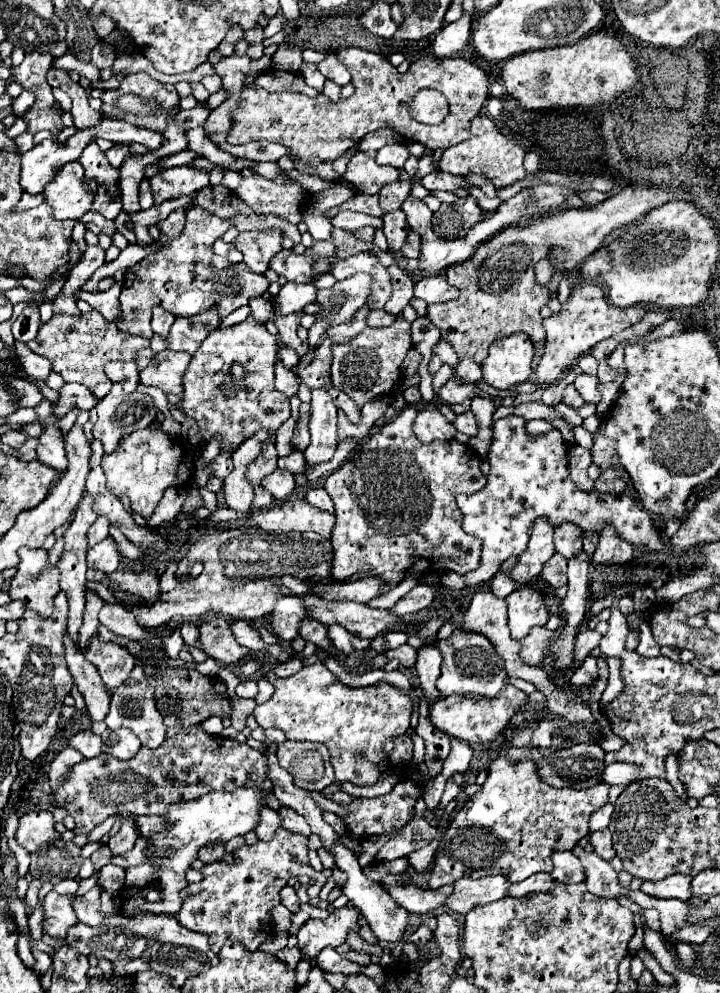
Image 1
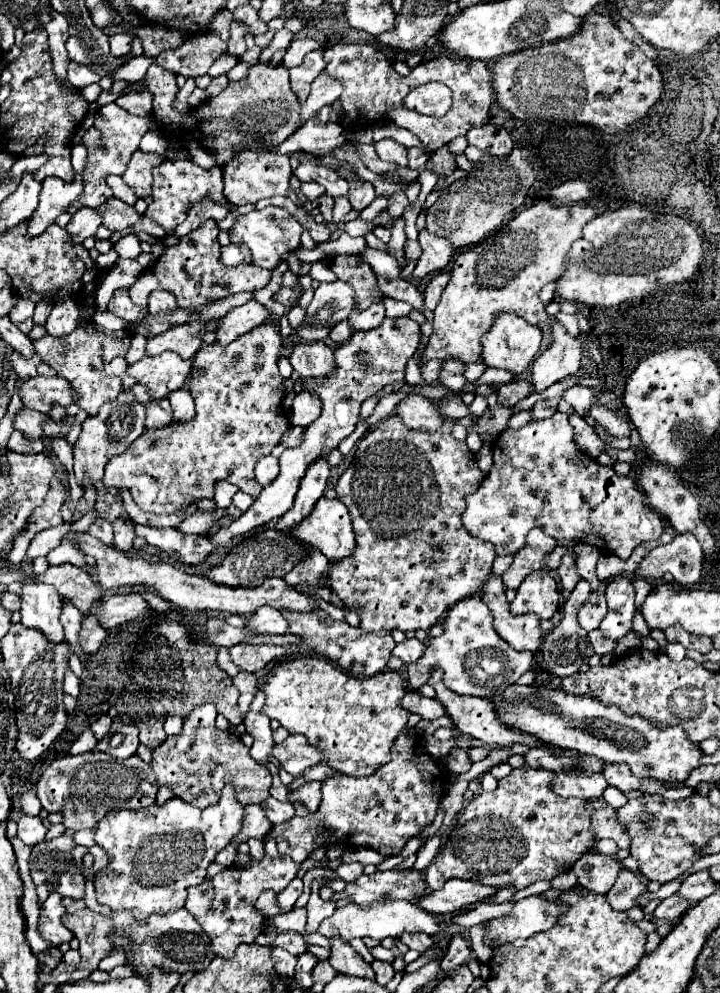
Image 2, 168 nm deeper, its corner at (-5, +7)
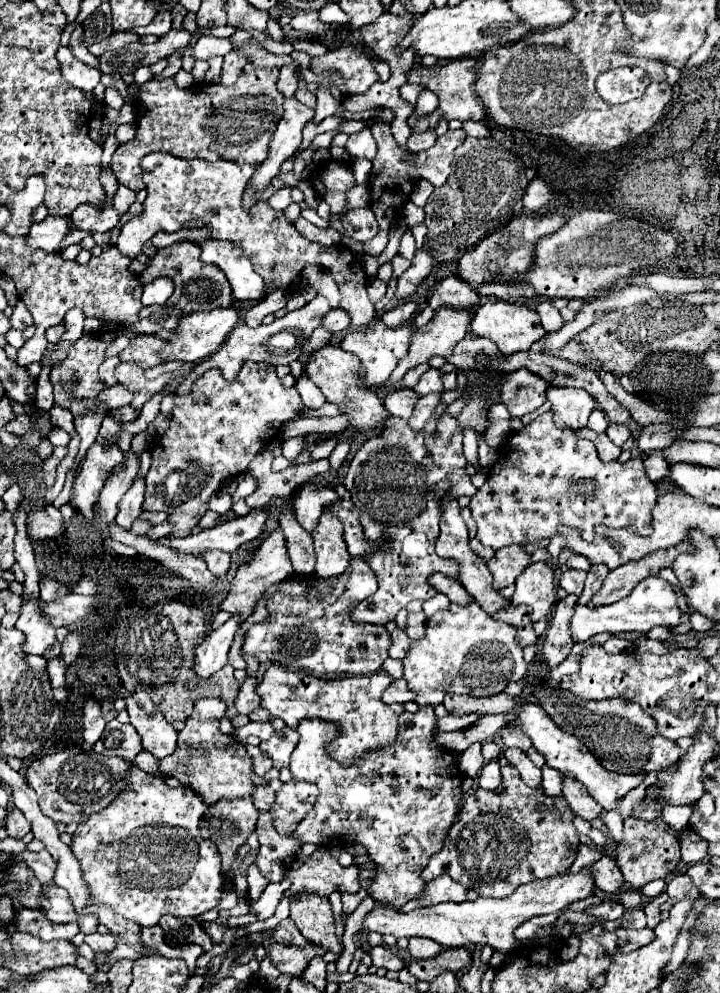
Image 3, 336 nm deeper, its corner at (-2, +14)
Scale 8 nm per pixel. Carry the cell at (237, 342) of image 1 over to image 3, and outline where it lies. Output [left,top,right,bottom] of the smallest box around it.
[143,362,303,538]

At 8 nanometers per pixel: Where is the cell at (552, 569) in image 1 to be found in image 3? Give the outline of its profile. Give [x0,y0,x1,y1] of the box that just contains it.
[561,568,587,596]

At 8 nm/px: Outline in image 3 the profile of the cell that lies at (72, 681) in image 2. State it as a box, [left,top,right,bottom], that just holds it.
[47,658,67,688]

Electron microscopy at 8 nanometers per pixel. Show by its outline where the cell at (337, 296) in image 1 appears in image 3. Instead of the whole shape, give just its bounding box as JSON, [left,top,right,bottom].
[193,296,329,382]

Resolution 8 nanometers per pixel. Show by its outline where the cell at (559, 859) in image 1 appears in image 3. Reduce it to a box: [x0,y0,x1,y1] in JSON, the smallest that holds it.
[591,856,625,896]

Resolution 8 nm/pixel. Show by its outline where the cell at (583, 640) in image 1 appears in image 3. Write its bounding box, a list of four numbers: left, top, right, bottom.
[577,564,609,604]

